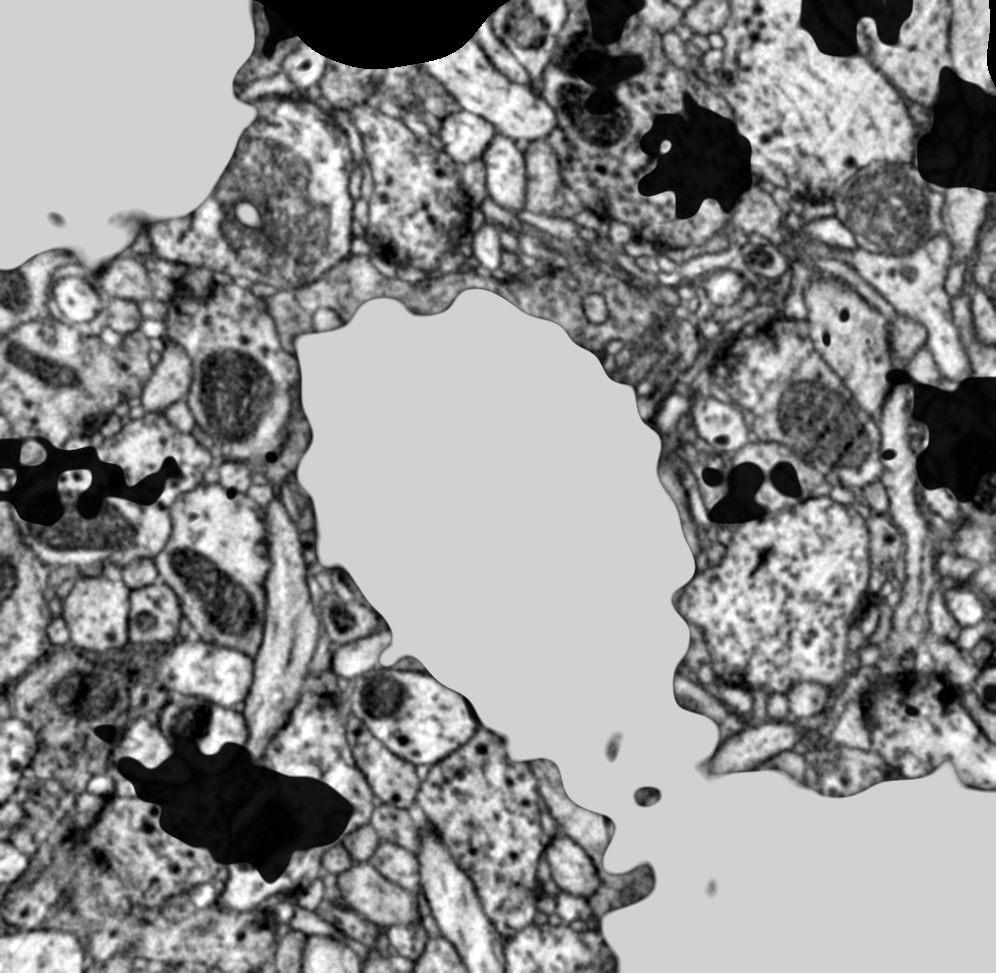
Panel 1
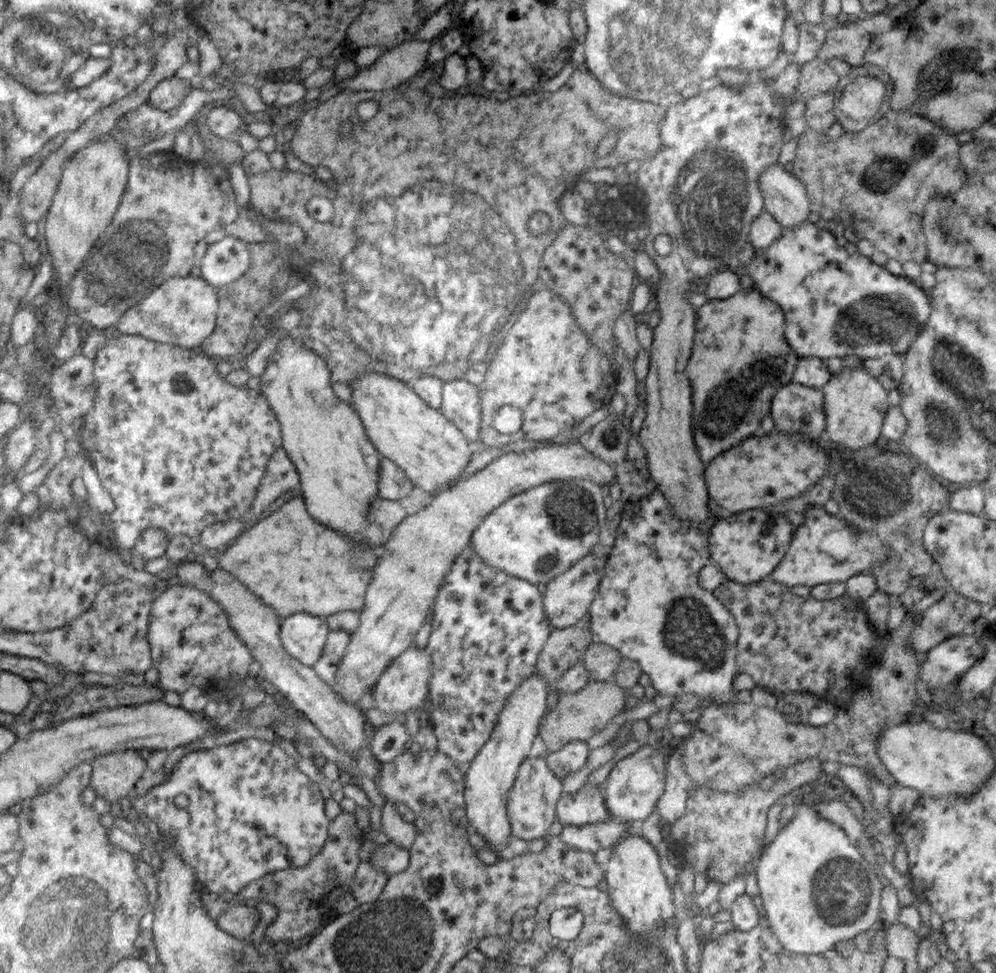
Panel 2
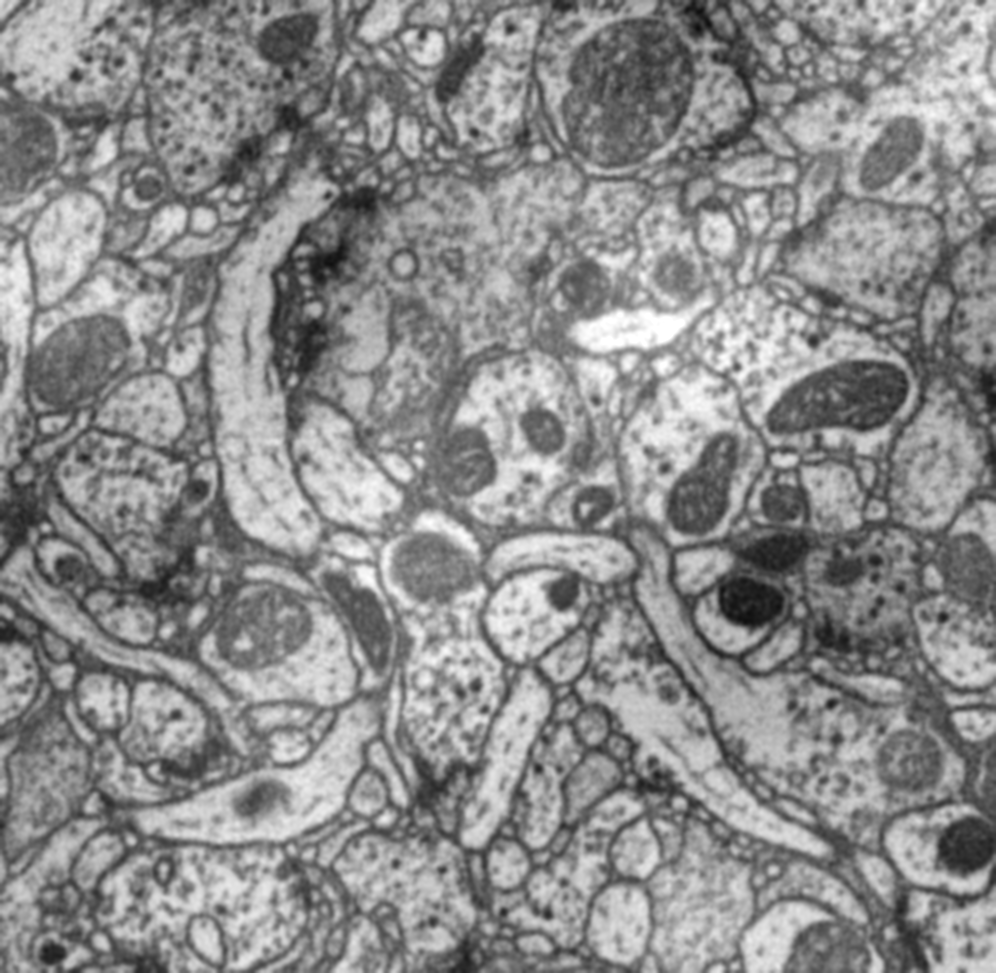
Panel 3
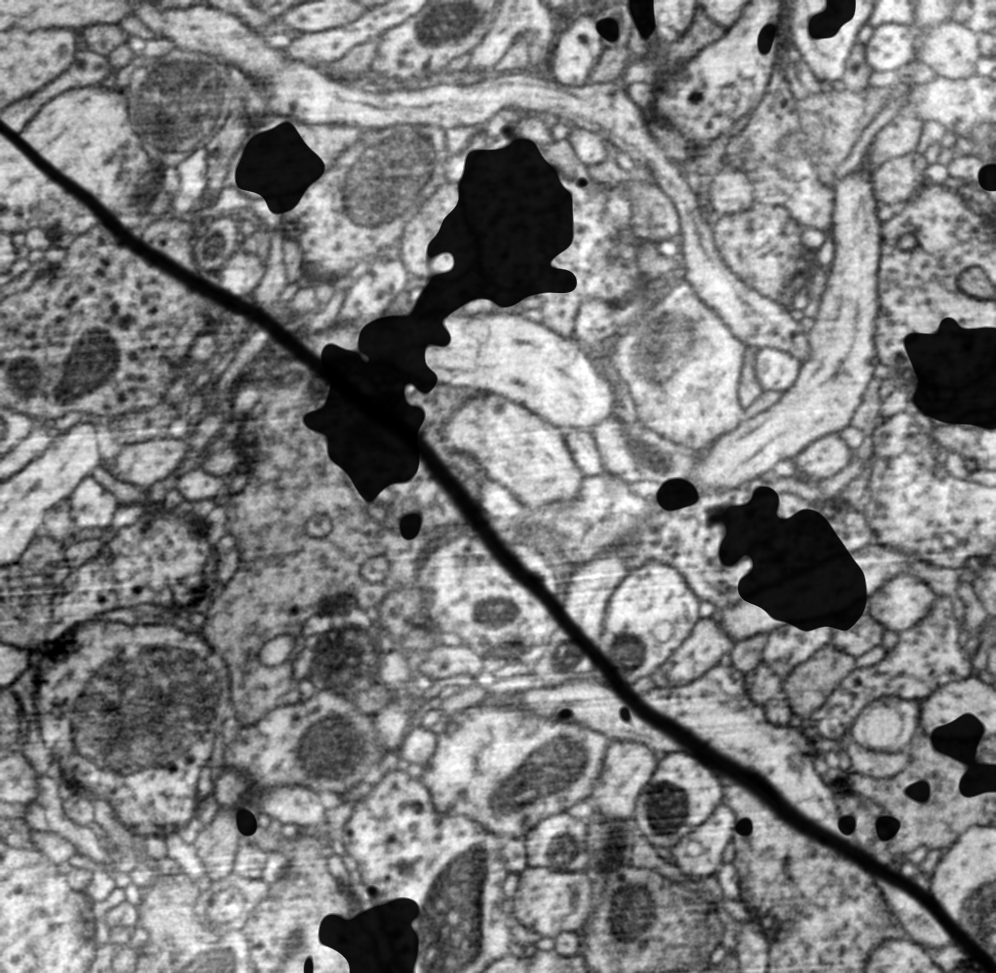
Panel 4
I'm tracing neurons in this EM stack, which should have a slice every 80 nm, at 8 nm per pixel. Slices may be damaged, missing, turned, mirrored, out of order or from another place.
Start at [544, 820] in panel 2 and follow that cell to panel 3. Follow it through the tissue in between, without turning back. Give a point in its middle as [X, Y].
[507, 864]

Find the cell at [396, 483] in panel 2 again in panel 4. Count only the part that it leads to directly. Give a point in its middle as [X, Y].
[583, 444]

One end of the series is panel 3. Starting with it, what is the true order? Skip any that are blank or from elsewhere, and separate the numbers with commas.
3, 4, 1, 2

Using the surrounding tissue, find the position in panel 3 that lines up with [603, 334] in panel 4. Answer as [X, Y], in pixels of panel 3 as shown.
[243, 572]

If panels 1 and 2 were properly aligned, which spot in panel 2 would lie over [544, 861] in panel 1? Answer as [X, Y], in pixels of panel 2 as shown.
[424, 684]

